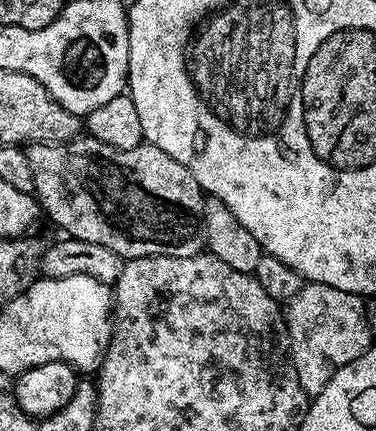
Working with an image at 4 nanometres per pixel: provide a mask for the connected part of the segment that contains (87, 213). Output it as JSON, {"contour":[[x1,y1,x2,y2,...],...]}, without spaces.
{"contour":[[84,134,64,144,30,144,26,151,30,167,34,169,34,195,41,209,64,231,61,233,71,239,98,242,98,246,107,246,125,261,147,256,190,258,205,251,206,193,182,162,174,162,170,154,156,145,145,142,134,150,114,150,114,146,106,146,106,142,98,142]]}

